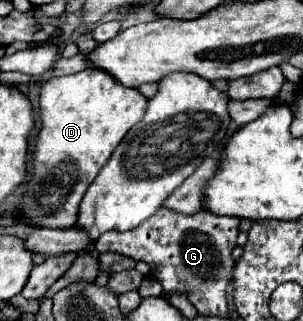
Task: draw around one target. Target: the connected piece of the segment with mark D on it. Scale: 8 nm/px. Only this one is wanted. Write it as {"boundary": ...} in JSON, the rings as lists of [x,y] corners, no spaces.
{"boundary":[[[85,68],[71,76],[59,76],[41,88],[41,132],[35,148],[35,170],[27,180],[21,218],[27,224],[47,228],[67,228],[77,220],[77,208],[89,182],[105,166],[113,148],[133,128],[149,98],[137,88],[127,88],[101,68]]]}

